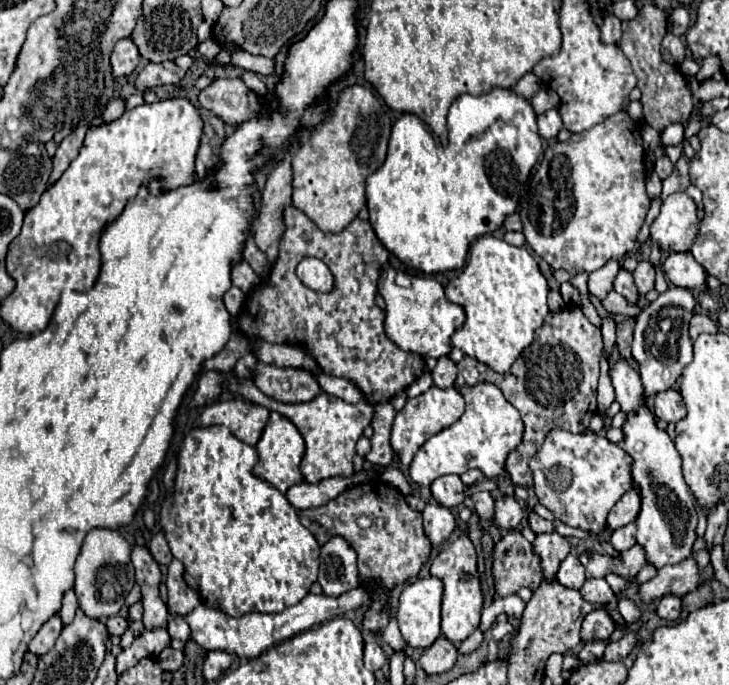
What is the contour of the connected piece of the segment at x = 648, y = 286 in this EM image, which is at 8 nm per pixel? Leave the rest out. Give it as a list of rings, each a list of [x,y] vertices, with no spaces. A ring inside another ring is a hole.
[[[639,262],[639,266],[633,270],[633,278],[637,284],[637,290],[641,294],[647,294],[655,286],[655,270],[651,262]]]

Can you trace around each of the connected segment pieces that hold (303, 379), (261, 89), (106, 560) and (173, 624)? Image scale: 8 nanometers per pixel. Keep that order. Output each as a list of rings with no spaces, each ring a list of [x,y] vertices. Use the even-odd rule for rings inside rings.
[[[257,362],[251,380],[265,396],[279,402],[307,402],[321,392],[317,378],[303,368],[279,368]]]
[[[249,70],[241,72],[241,80],[243,80],[243,82],[245,82],[245,86],[247,86],[247,88],[251,88],[255,94],[265,96],[267,88],[265,88],[265,84],[261,82],[261,78],[259,78],[255,72],[249,72]]]
[[[93,528],[85,536],[81,554],[75,564],[75,594],[81,610],[91,618],[117,616],[133,584],[135,572],[129,558],[129,542],[121,536],[119,530]]]
[[[173,616],[167,624],[167,630],[169,630],[171,638],[179,638],[181,642],[187,642],[187,638],[189,638],[189,624],[185,622],[183,616]]]

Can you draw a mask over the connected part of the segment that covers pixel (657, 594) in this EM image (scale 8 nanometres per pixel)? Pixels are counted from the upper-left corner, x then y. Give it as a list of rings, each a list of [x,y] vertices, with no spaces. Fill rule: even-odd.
[[[687,558],[679,564],[661,568],[653,580],[641,584],[639,596],[643,602],[657,600],[665,594],[685,596],[685,594],[697,590],[699,582],[701,582],[701,570],[697,568],[695,558]]]

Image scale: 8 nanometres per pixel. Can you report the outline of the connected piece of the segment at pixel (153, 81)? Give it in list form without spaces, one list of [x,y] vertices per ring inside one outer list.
[[[161,62],[161,64],[147,64],[135,80],[135,88],[139,92],[157,88],[157,86],[165,86],[165,84],[173,84],[177,86],[179,80],[185,76],[185,72],[175,64],[175,62]]]

